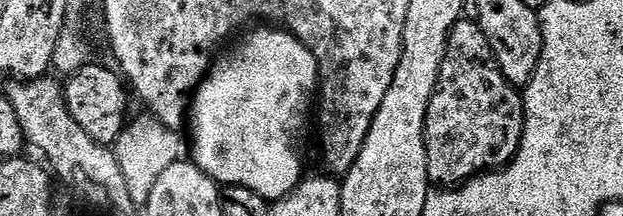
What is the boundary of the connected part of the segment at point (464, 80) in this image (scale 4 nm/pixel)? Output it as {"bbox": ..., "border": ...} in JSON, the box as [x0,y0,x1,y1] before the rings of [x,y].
{"bbox":[424,21,524,189],"border":[[[460,21],[450,31],[442,64],[438,70],[436,89],[430,98],[424,129],[426,164],[431,184],[442,189],[453,189],[475,175],[501,169],[514,158],[522,140],[524,99],[519,88],[506,82],[492,49],[478,28],[477,22]]]}

